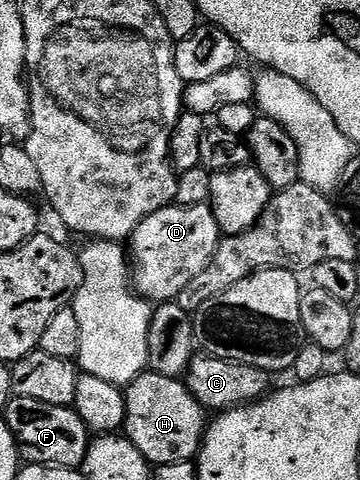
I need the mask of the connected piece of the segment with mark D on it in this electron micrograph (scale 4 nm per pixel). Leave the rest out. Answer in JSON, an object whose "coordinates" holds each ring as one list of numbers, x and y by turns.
{"coordinates":[[171,204,154,211,138,227,130,238,130,280,137,293,150,303,163,303,176,301,180,292,194,280,202,275,204,268,210,263,214,251,221,239,221,231,218,227,218,219,214,219,214,211,211,204,202,205,178,205]]}

